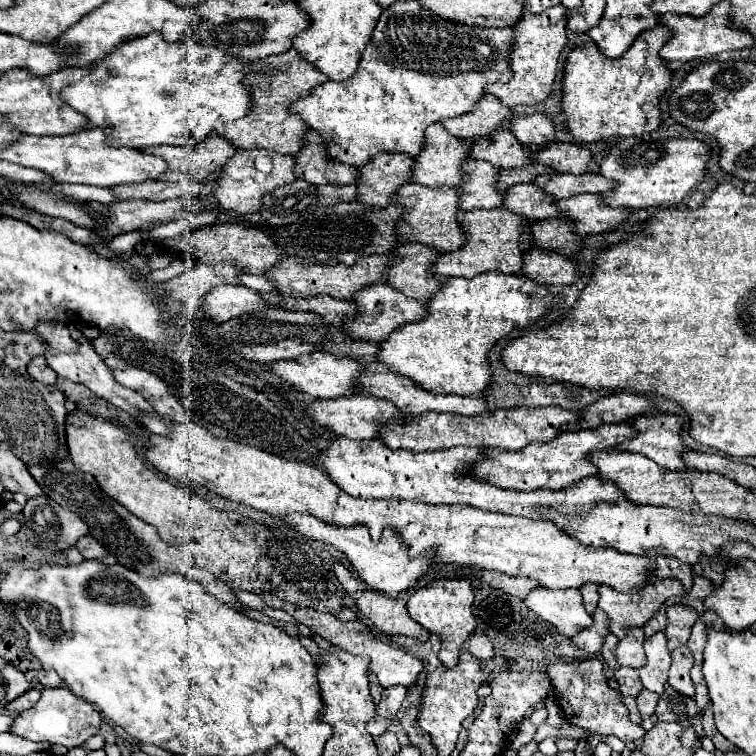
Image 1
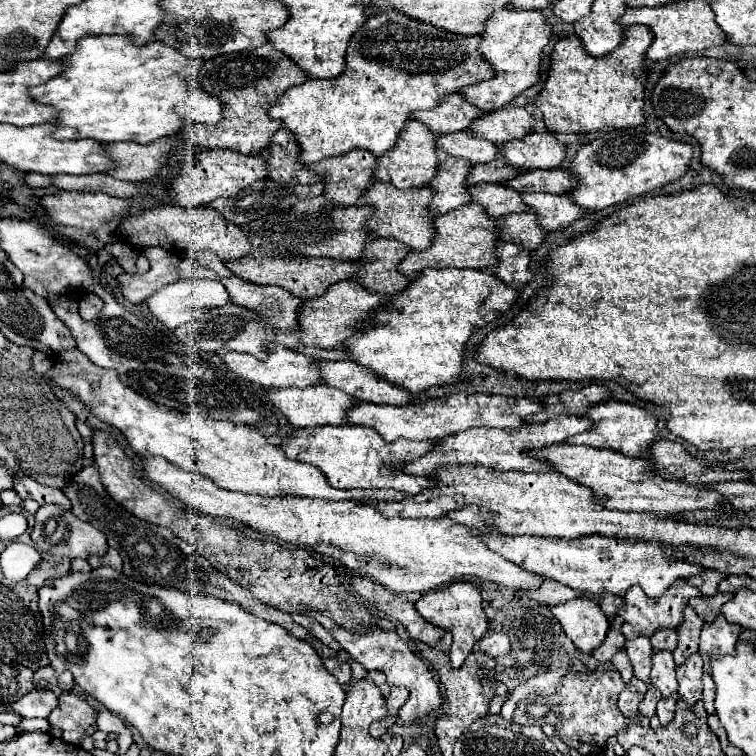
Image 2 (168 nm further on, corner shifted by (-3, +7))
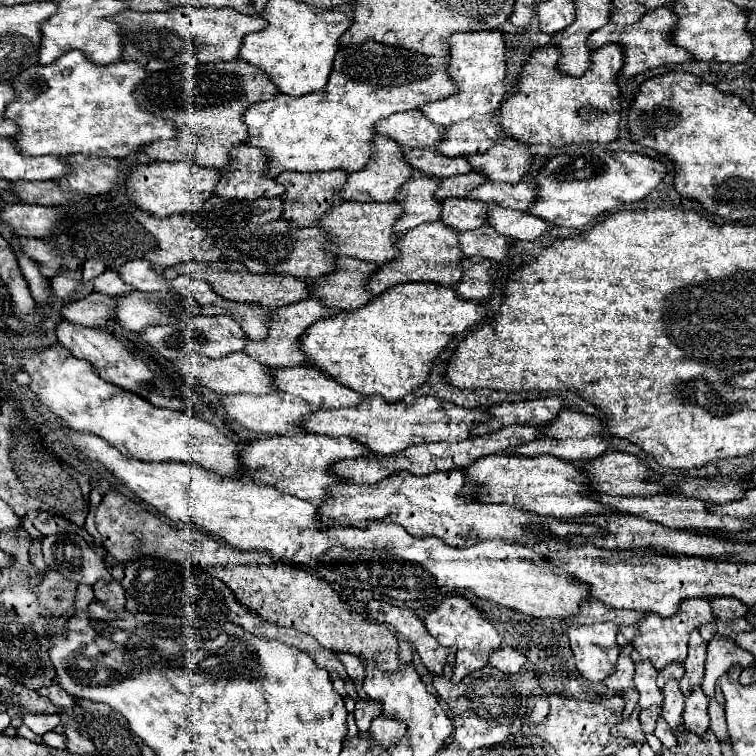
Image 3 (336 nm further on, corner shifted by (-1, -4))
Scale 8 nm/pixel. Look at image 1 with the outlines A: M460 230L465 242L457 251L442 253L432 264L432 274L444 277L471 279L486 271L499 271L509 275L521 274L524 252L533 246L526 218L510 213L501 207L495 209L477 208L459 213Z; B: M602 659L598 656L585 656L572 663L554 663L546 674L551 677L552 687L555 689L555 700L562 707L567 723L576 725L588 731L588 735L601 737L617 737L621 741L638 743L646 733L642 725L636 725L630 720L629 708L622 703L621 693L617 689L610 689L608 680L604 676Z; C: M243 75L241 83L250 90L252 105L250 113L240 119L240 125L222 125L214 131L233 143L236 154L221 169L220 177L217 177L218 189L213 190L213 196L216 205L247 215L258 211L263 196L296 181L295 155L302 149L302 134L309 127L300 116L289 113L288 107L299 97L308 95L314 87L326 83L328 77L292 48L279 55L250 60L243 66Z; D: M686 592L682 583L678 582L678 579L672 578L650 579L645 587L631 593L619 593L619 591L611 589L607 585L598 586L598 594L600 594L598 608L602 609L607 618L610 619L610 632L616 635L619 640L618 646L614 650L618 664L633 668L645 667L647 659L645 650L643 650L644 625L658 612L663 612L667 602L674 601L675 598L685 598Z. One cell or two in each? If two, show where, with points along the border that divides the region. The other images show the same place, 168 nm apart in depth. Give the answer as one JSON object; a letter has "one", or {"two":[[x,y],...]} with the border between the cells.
{"A":"one","B":"one","C":{"two":[[236,150],[238,148],[266,148],[281,154],[292,154],[294,156]]},"D":{"two":[[642,628],[637,626],[631,627],[620,640]]}}

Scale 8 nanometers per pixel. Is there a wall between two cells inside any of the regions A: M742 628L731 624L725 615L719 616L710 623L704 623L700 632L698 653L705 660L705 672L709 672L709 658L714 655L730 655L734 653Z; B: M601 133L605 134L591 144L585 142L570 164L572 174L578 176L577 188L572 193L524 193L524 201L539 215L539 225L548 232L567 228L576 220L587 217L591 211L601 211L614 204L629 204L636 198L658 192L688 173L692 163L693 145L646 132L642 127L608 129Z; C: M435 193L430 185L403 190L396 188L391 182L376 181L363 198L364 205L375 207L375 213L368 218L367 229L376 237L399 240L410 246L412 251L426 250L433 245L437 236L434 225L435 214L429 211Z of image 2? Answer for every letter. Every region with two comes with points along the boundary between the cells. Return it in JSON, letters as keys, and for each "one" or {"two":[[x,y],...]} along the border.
{"A":"one","B":{"two":[[572,193],[571,197],[588,212]]},"C":"one"}

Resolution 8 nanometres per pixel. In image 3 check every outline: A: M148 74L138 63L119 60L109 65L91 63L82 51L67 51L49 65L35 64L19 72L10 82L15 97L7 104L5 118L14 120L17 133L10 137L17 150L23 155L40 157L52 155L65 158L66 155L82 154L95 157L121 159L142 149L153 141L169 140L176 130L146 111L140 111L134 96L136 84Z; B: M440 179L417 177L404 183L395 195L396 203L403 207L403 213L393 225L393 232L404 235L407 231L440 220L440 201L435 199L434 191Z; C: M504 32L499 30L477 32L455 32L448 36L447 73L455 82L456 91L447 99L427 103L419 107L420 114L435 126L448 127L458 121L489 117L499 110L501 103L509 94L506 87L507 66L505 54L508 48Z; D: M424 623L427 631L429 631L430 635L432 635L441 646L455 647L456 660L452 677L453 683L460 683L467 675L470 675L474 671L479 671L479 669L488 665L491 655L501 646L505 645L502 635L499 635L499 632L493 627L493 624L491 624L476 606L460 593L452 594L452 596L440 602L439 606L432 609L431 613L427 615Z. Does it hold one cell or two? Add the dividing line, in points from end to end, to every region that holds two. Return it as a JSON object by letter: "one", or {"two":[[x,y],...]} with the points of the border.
{"A":"one","B":"one","C":"one","D":"one"}

